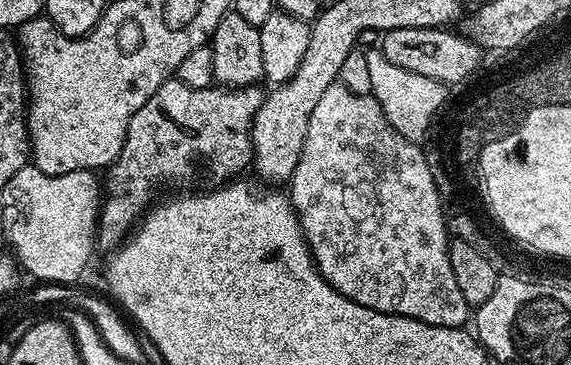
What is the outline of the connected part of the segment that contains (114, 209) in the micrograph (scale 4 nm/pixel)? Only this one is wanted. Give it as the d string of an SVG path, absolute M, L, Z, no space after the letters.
M175 78L164 80L150 98L130 118L126 139L118 158L106 169L108 177L102 180L102 192L107 199L99 207L98 240L108 250L115 249L127 237L153 203L152 195L159 184L200 184L201 189L211 190L239 177L244 167L252 164L252 119L258 114L266 95L259 83L245 88L195 88L186 86Z

